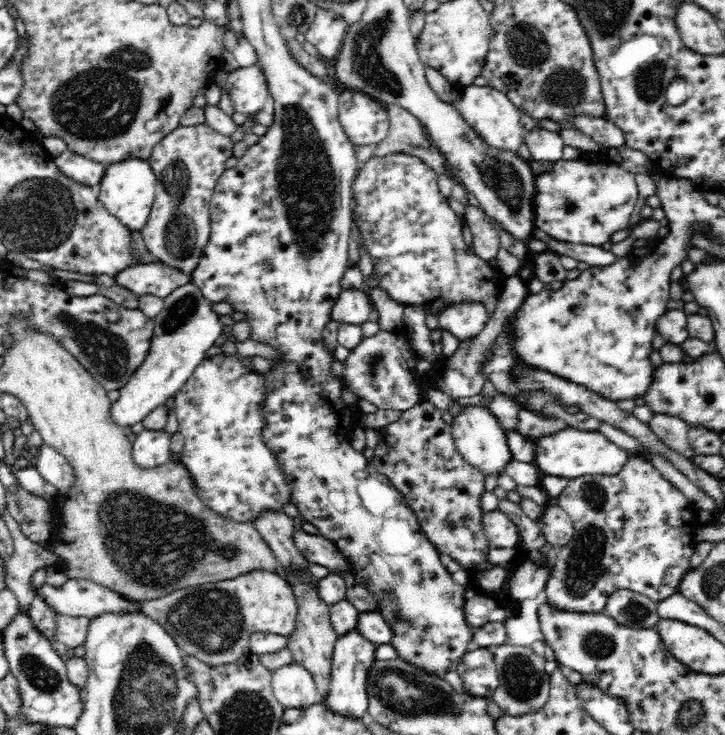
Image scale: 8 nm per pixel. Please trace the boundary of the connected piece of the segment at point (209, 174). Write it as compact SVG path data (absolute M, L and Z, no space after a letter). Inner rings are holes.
M206 122L177 126L171 133L165 134L163 140L154 146L147 161L156 174L155 200L150 218L140 233L147 251L156 260L178 267L188 274L196 268L197 260L201 257L211 233L211 196L220 175L226 169L224 162L233 155L233 147L234 143L231 142L229 136L220 134Z

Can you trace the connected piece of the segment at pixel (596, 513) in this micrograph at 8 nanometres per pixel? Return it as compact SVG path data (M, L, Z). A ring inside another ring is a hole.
M642 454L629 458L628 462L612 477L583 474L572 478L556 498L557 505L572 519L574 534L556 554L555 564L545 584L546 603L552 608L561 612L600 614L611 594L619 590L630 590L658 602L678 593L684 575L692 568L690 556L697 546L692 540L700 524L697 508Z

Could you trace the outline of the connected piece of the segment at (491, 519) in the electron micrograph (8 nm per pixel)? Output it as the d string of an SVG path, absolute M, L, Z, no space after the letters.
M502 509L486 511L482 516L482 525L492 547L521 549L518 527Z

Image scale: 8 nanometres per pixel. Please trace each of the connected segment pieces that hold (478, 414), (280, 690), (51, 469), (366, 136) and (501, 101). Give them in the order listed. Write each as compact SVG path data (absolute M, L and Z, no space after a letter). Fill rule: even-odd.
M465 402L466 410L452 425L455 445L467 464L473 466L484 477L500 477L506 473L508 462L512 462L512 450L503 425L490 413L484 403Z
M290 663L275 670L271 688L279 703L286 709L310 708L323 700L313 676L298 663Z
M42 443L37 448L35 469L58 490L67 491L72 488L72 469L54 447Z
M358 89L339 92L338 120L354 146L378 146L390 130L385 106Z
M472 84L460 92L460 96L453 104L460 111L463 119L472 127L472 130L484 140L484 145L488 149L518 154L522 145L525 144L524 133L527 130L520 123L522 111L499 90Z

